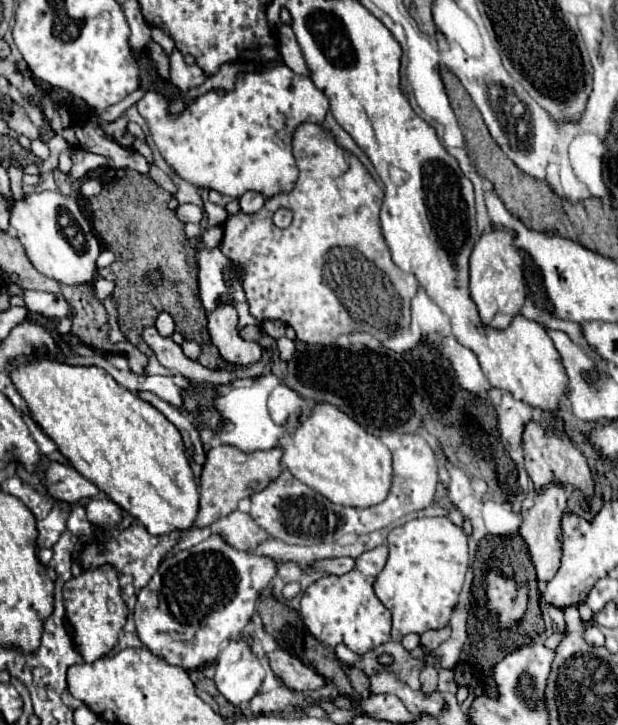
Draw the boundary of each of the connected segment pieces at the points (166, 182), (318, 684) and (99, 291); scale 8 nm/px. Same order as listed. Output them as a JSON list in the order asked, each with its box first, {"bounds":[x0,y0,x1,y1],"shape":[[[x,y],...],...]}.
[{"bounds":[149,166,177,194],"shape":[[[151,166],[151,172],[149,172],[149,176],[157,182],[157,186],[161,186],[161,188],[167,188],[171,194],[175,194],[177,192],[177,186],[173,184],[173,180],[171,180],[171,176],[169,174],[165,174],[163,170],[159,170],[157,166]]]},{"bounds":[263,648,323,692],"shape":[[[277,648],[275,652],[263,654],[263,658],[269,662],[273,674],[281,678],[281,682],[291,688],[293,692],[307,692],[307,690],[319,690],[323,688],[323,678],[315,674],[315,670],[303,666],[299,658],[287,654],[285,650]]]},{"bounds":[93,278,115,300],"shape":[[[103,278],[95,280],[95,282],[93,282],[93,294],[95,294],[95,298],[97,298],[97,300],[107,298],[107,296],[111,294],[113,286],[115,286],[115,284],[113,284],[111,280],[103,280]]]}]

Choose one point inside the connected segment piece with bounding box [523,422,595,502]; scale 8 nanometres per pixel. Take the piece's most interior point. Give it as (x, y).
(555, 459)

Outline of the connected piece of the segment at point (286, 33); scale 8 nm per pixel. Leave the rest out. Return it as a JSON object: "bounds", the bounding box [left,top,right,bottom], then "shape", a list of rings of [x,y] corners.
{"bounds":[277,26,309,76],"shape":[[[279,26],[277,30],[277,40],[279,40],[279,50],[283,54],[283,62],[295,72],[295,74],[301,74],[301,76],[309,76],[309,68],[303,60],[303,54],[301,54],[301,48],[295,40],[295,34],[291,30],[291,26]]]}

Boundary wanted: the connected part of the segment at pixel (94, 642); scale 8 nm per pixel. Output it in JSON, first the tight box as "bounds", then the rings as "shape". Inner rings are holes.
{"bounds":[63,564,127,662],"shape":[[[103,564],[99,568],[83,568],[81,574],[73,576],[63,586],[65,600],[65,616],[73,632],[73,640],[85,658],[85,662],[95,662],[109,654],[119,642],[119,634],[123,632],[127,620],[127,606],[121,600],[119,588],[119,572],[111,564]]]}

